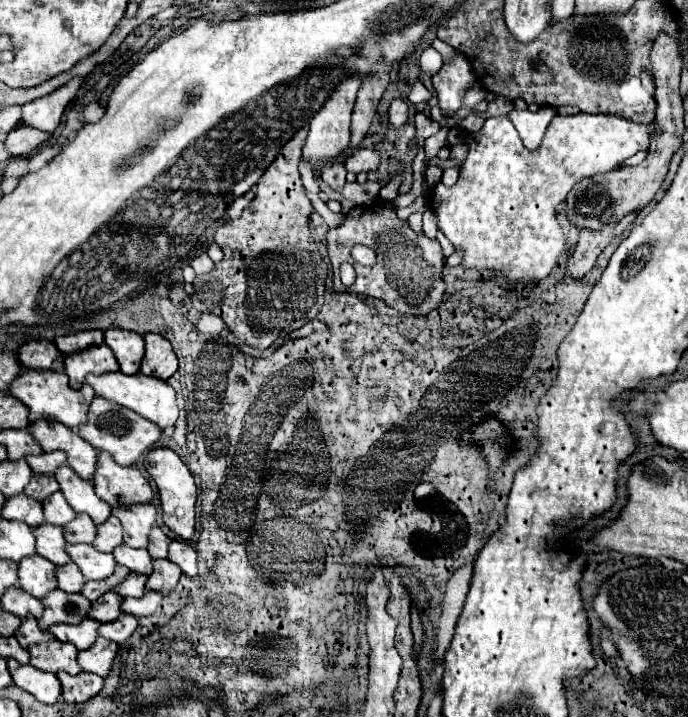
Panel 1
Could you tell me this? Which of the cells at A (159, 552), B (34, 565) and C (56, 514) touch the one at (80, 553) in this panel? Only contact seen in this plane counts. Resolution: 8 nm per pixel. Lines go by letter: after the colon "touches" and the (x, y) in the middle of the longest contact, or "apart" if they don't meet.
A: apart
B: apart
C: apart

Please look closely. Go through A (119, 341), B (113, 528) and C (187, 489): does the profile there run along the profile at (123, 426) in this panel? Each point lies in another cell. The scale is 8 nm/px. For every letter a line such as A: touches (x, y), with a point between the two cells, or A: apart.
A: apart
B: apart
C: touches (150, 450)

